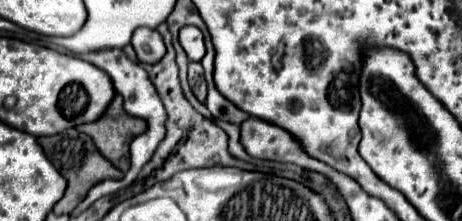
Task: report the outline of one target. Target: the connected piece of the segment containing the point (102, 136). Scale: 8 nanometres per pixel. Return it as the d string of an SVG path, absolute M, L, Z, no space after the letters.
M117 94L107 106L105 114L91 122L79 126L81 132L89 134L97 150L121 172L129 170L129 144L135 136L145 132L147 122L143 118L133 118L123 110L123 98Z

